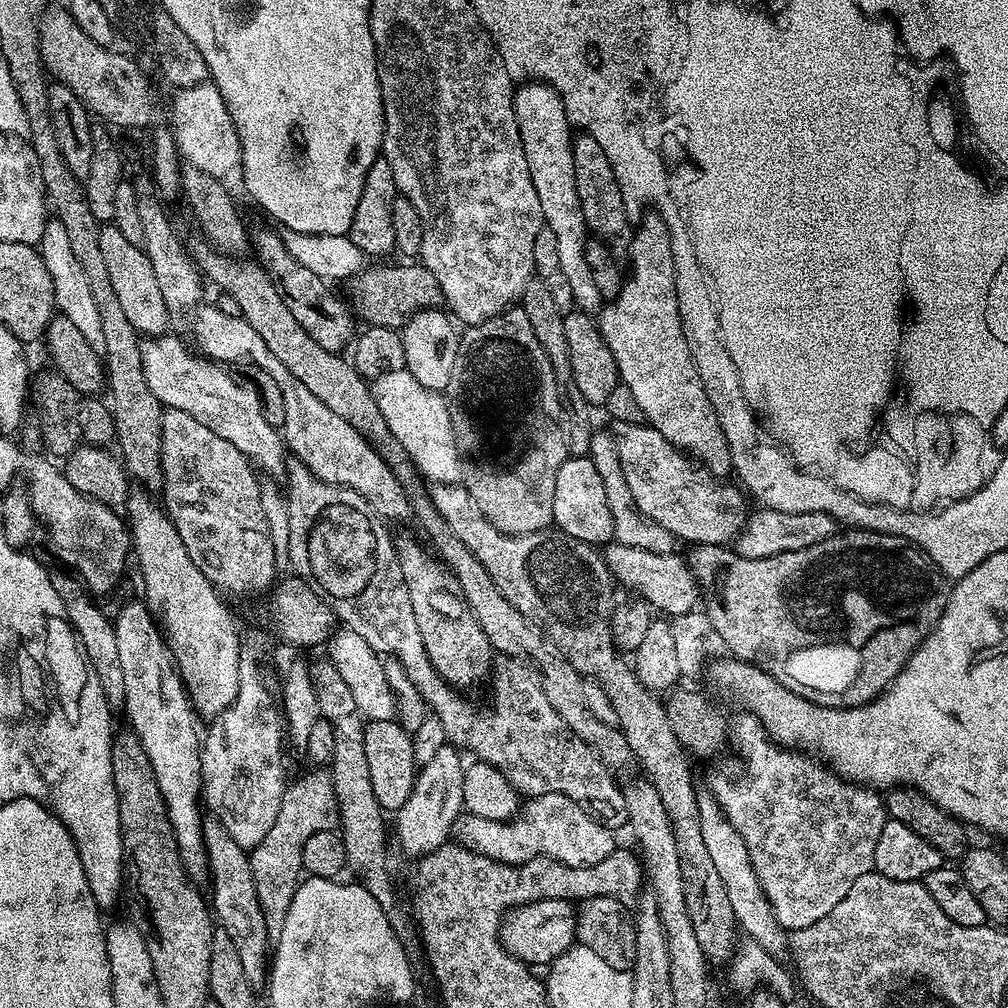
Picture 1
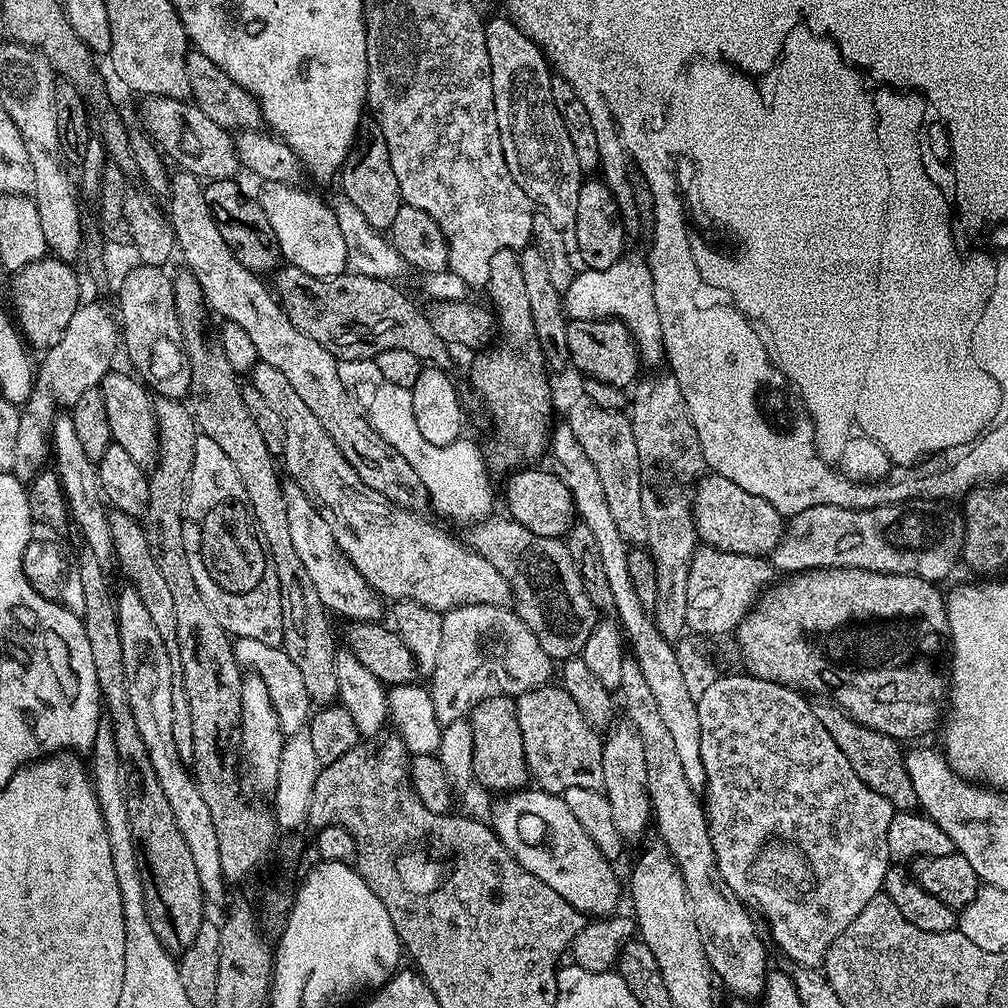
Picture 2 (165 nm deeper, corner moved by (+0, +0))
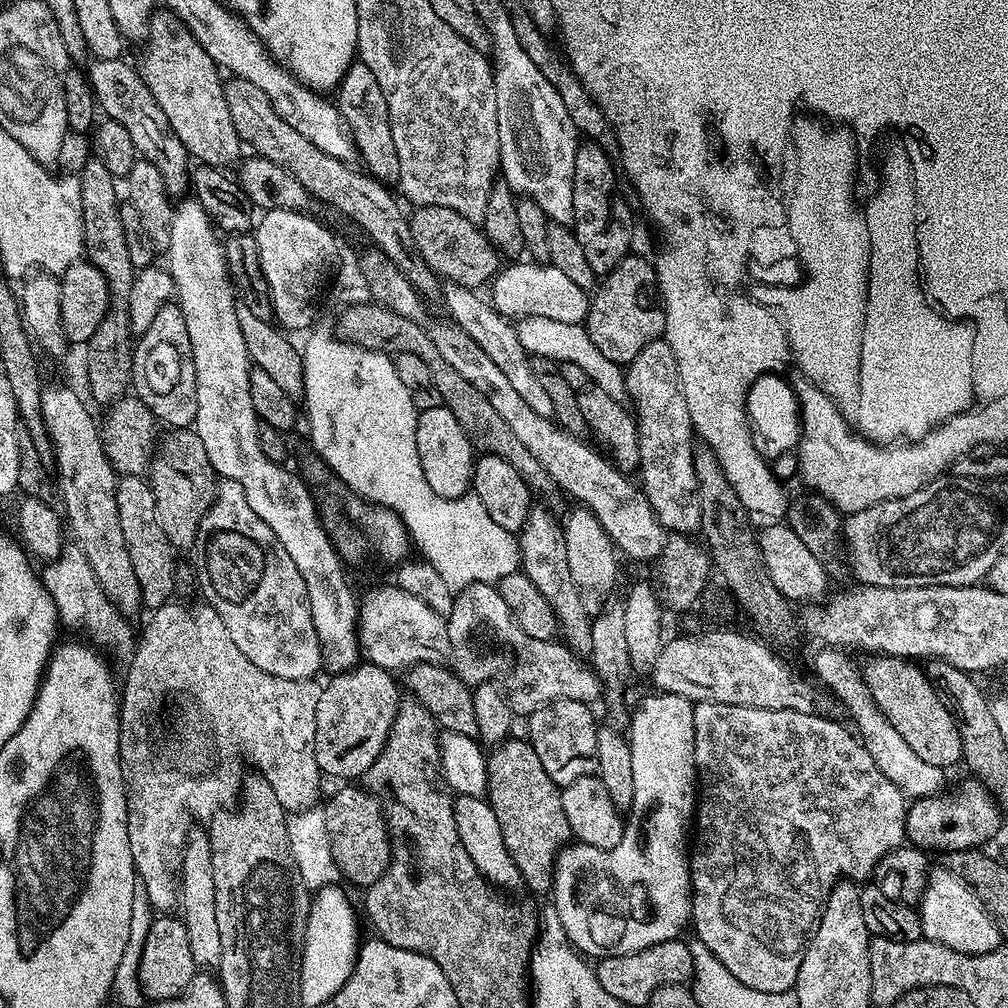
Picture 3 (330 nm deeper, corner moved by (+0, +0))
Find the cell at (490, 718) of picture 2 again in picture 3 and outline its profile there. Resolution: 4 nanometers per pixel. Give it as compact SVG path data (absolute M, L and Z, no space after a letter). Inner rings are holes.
M505 738L487 753L488 791L486 799L491 804L494 814L498 814L498 826L502 826L502 842L510 850L510 858L518 866L523 887L532 892L551 893L555 874L556 856L573 839L570 822L566 822L566 810L562 810L561 785L555 784L546 774L546 769L534 754L527 739L512 740Z

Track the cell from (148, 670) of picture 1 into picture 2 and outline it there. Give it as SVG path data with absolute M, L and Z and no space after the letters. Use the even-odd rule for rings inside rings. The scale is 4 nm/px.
M57 413L52 420L52 434L50 437L52 463L54 471L62 485L67 500L67 513L71 514L73 522L81 530L89 552L94 554L101 564L111 565L115 552L113 550L113 536L109 526L109 513L100 491L99 469L95 461L86 455L82 442L79 441L71 413ZM106 509L106 510L105 510Z

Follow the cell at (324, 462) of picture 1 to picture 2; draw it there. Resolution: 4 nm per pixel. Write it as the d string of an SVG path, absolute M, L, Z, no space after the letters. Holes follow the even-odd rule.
M260 362L252 369L250 379L251 387L266 398L266 406L286 426L283 470L292 475L289 477L330 526L344 556L350 558L375 592L392 602L413 600L441 614L463 604L507 605L511 601L512 591L506 578L482 554L472 551L467 543L459 544L430 521L416 516L420 514L415 511L393 504L378 490L366 486L280 370Z

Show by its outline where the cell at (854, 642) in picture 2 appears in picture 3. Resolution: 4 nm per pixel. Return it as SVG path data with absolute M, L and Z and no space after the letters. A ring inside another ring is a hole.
M876 654L872 661L863 669L864 681L868 684L870 694L890 718L890 722L906 738L907 744L930 766L938 766L945 770L951 770L955 764L961 763L964 755L962 748L962 734L958 734L956 719L950 714L950 710L942 702L942 698L936 692L932 680L919 663L902 656L885 656Z

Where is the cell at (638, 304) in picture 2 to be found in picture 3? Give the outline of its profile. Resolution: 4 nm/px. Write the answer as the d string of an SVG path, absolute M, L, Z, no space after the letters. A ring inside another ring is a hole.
M520 262L509 263L512 264L509 268L507 265L497 272L490 284L490 289L492 288L490 303L501 315L509 318L537 316L571 324L579 324L587 317L589 293L582 286L570 282L570 278L562 274L562 270L553 268L547 262L516 263Z

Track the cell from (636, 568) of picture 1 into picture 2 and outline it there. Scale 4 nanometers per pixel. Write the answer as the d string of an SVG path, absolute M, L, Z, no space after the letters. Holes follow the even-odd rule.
M701 543L694 550L694 558L690 562L690 582L686 582L688 628L701 638L735 633L773 580L774 569L765 557L734 554Z

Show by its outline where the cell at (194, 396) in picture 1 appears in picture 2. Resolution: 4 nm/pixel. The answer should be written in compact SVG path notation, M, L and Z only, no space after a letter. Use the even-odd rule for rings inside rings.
M295 482L285 483L283 485L283 490L284 490L284 497L286 498L286 518L290 522L290 535L292 540L294 541L294 550L298 550L298 554L302 558L302 563L306 565L306 571L310 573L310 578L311 580L313 580L314 586L318 590L318 598L322 598L322 602L324 603L325 609L327 609L327 611L332 614L335 614L335 612L338 612L340 615L345 616L346 618L345 621L348 621L348 622L355 622L358 620L370 620L373 622L383 621L386 616L385 601L382 599L379 592L375 592L375 590L368 585L368 583L366 582L366 578L362 578L362 574L358 574L358 570L356 569L355 566L352 565L352 563L350 562L350 558L346 558L344 556L344 552L338 546L338 542L334 538L334 534L330 530L330 526L328 525L328 523L326 523L326 521L324 521L322 517L320 517L320 513L316 511L316 508L313 507L310 500L306 498L306 494L300 489L300 487L297 484L295 484Z

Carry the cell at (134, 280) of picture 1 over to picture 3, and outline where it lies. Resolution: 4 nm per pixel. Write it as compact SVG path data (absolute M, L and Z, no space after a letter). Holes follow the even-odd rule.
M179 303L164 304L162 310L158 310L158 314L154 316L154 322L150 322L145 332L139 333L137 340L140 341L135 341L132 349L132 379L130 381L134 395L152 411L152 415L161 425L169 424L167 427L172 430L192 428L198 414L198 390L196 389L190 334L186 330L186 318L182 314Z

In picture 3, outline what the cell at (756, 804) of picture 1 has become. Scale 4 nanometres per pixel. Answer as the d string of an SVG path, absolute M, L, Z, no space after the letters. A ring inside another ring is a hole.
M702 701L694 707L694 762L696 763L696 778L698 781L698 803L694 817L694 847L690 852L692 886L692 917L690 924L692 928L696 927L695 939L702 941L710 950L710 954L714 954L714 958L718 958L722 962L722 966L726 966L726 970L730 970L730 974L734 974L734 978L738 978L738 982L742 982L742 986L750 986L754 990L766 990L767 992L793 991L796 987L798 970L802 966L804 952L808 948L808 941L812 939L817 926L820 924L820 919L824 913L824 904L828 901L828 895L831 894L832 887L845 878L853 882L864 882L860 880L866 879L868 875L871 877L875 873L878 862L887 852L901 847L905 843L904 819L908 810L904 793L900 791L898 786L894 786L894 782L890 782L890 778L886 778L886 774L882 774L882 770L878 770L878 766L874 766L874 758L870 758L870 754L864 748L863 739L857 738L851 727L848 727L849 729L843 728L842 725L843 723L840 720L828 720L826 717L818 717L814 714L799 713L798 710L756 709L754 706L723 705L722 702L712 701Z

